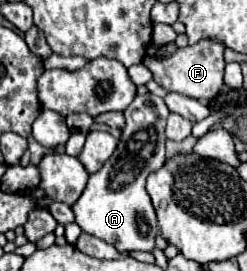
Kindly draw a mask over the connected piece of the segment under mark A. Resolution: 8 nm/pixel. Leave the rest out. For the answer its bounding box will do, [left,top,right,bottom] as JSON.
[72,93,168,253]

